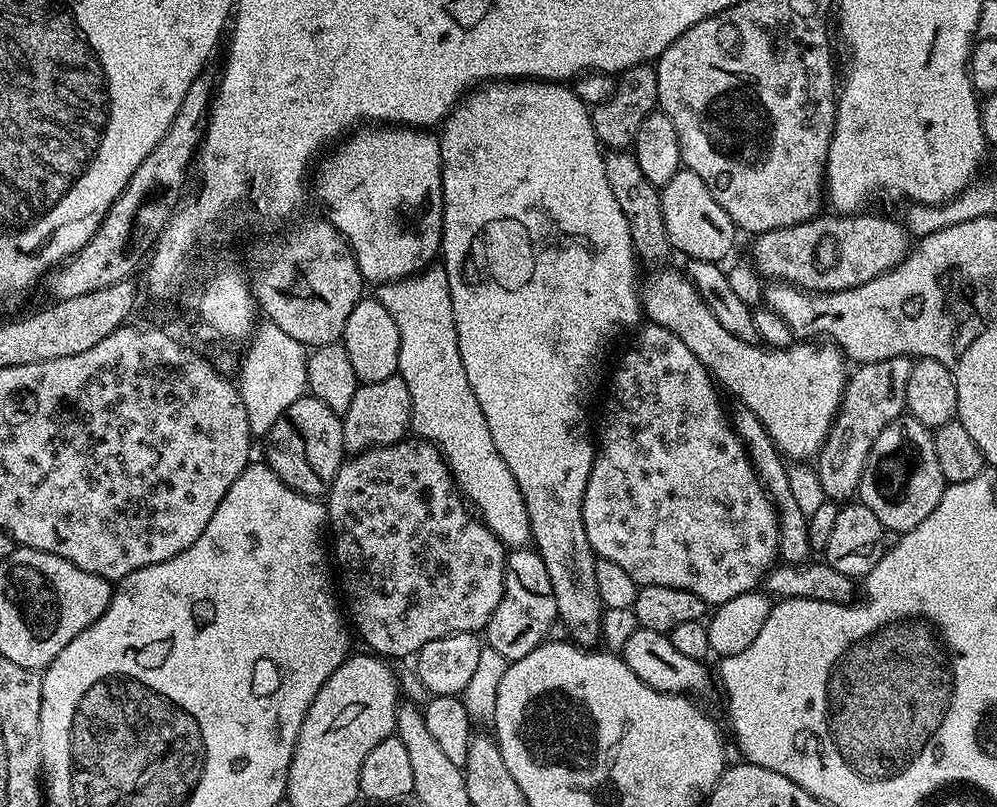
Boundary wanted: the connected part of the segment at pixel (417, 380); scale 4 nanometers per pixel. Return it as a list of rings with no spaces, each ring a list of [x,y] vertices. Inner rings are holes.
[[[415,275],[409,276],[407,280],[391,280],[389,284],[379,285],[374,292],[375,299],[380,300],[382,306],[386,306],[390,318],[394,318],[394,326],[398,326],[398,375],[406,382],[406,390],[410,390],[411,431],[417,432],[415,435],[421,441],[435,444],[439,448],[440,455],[448,461],[448,469],[452,471],[460,495],[475,509],[484,525],[509,549],[525,547],[532,539],[526,502],[522,498],[522,490],[518,490],[514,474],[510,474],[510,466],[506,466],[502,454],[498,454],[494,446],[494,438],[490,438],[490,426],[486,426],[478,398],[474,398],[474,390],[470,390],[470,382],[466,382],[466,370],[458,354],[456,323],[447,279],[420,279],[424,278]]]

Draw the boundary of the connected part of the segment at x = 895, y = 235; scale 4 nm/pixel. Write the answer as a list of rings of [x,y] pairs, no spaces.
[[[825,214],[795,224],[789,228],[775,228],[759,233],[752,244],[750,264],[761,277],[772,282],[793,284],[805,292],[841,292],[854,286],[862,286],[878,274],[890,270],[908,255],[910,233],[903,223],[888,216],[864,216],[865,214]]]

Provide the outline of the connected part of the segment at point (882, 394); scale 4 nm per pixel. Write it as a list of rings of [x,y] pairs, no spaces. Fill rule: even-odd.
[[[906,356],[886,358],[882,362],[870,362],[859,365],[856,373],[847,377],[844,395],[840,398],[840,409],[832,419],[830,430],[826,434],[823,446],[814,460],[814,469],[821,482],[825,497],[832,502],[848,502],[860,491],[862,470],[866,466],[866,458],[870,454],[870,446],[874,446],[874,438],[882,434],[882,430],[890,422],[894,422],[906,412],[906,386],[912,373],[913,361]]]

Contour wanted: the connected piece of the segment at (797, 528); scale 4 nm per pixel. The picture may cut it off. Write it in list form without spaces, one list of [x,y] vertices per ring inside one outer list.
[[[731,399],[730,402],[727,403],[726,411],[732,428],[740,436],[740,440],[748,452],[748,459],[752,464],[752,468],[776,508],[779,518],[779,557],[783,563],[801,564],[804,560],[802,550],[804,551],[803,538],[806,534],[806,519],[802,516],[802,512],[800,512],[800,508],[798,508],[792,495],[790,481],[788,481],[787,476],[787,465],[757,415],[738,399]]]

